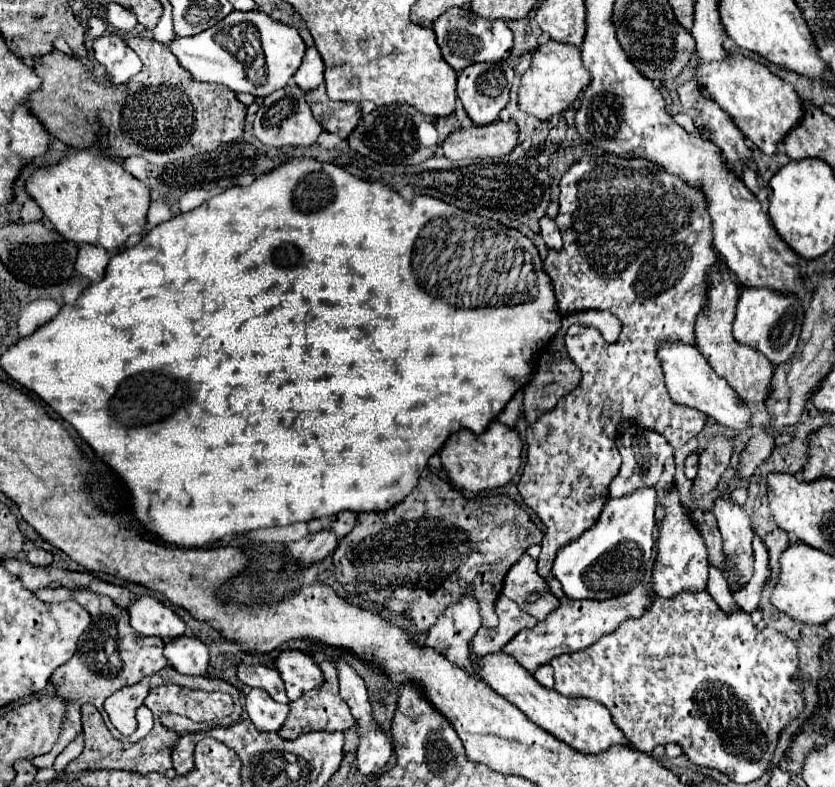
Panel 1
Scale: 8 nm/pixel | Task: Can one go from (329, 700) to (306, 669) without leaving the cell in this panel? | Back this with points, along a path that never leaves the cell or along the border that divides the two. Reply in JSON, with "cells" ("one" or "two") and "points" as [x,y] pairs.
{"cells":"two","points":[[290,702],[298,700],[303,694],[314,690],[323,683],[323,673],[316,661]]}

